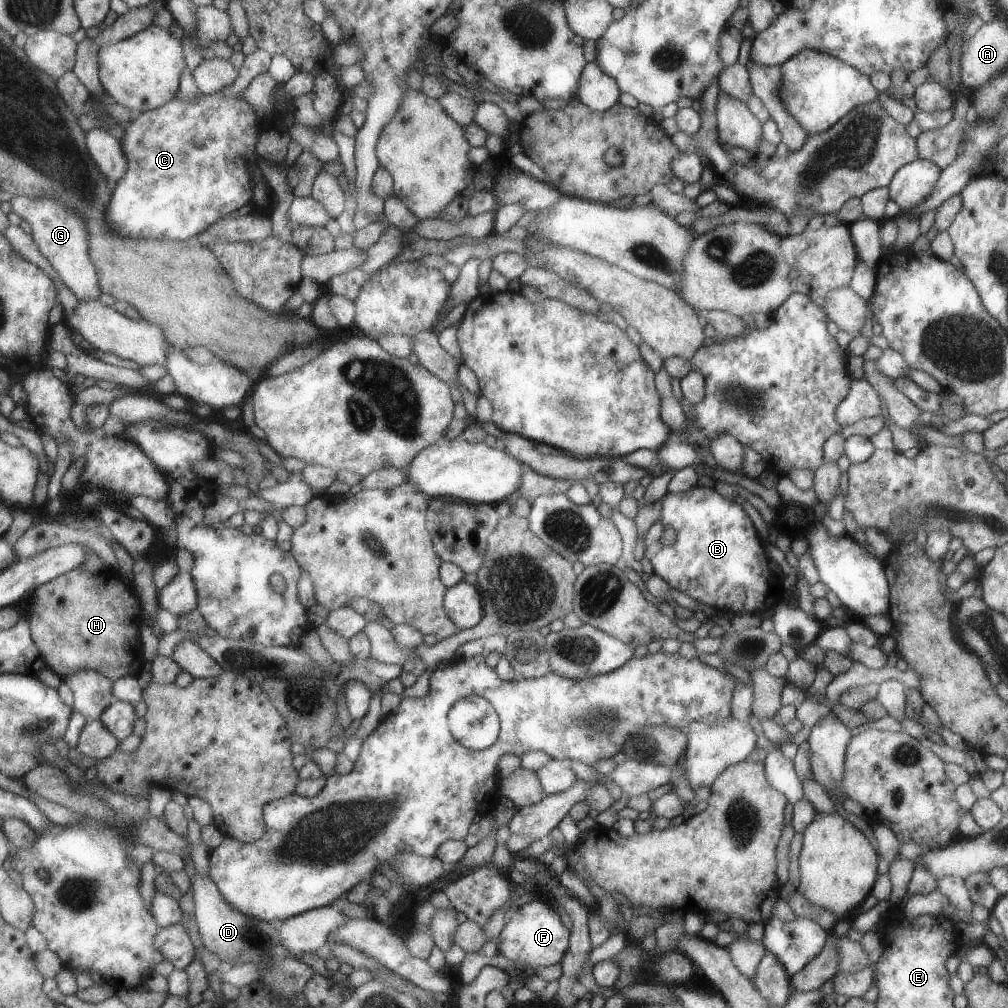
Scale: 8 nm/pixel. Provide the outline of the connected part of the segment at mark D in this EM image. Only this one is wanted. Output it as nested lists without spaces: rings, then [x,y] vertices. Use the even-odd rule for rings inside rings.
[[[194,873],[192,892],[195,900],[195,920],[203,946],[216,954],[223,968],[242,967],[243,965],[259,966],[259,988],[269,988],[279,992],[280,996],[292,997],[306,990],[307,983],[314,978],[315,970],[292,957],[292,952],[280,941],[279,927],[282,921],[260,921],[245,914],[240,908],[224,899],[220,888],[211,876],[199,876]]]

